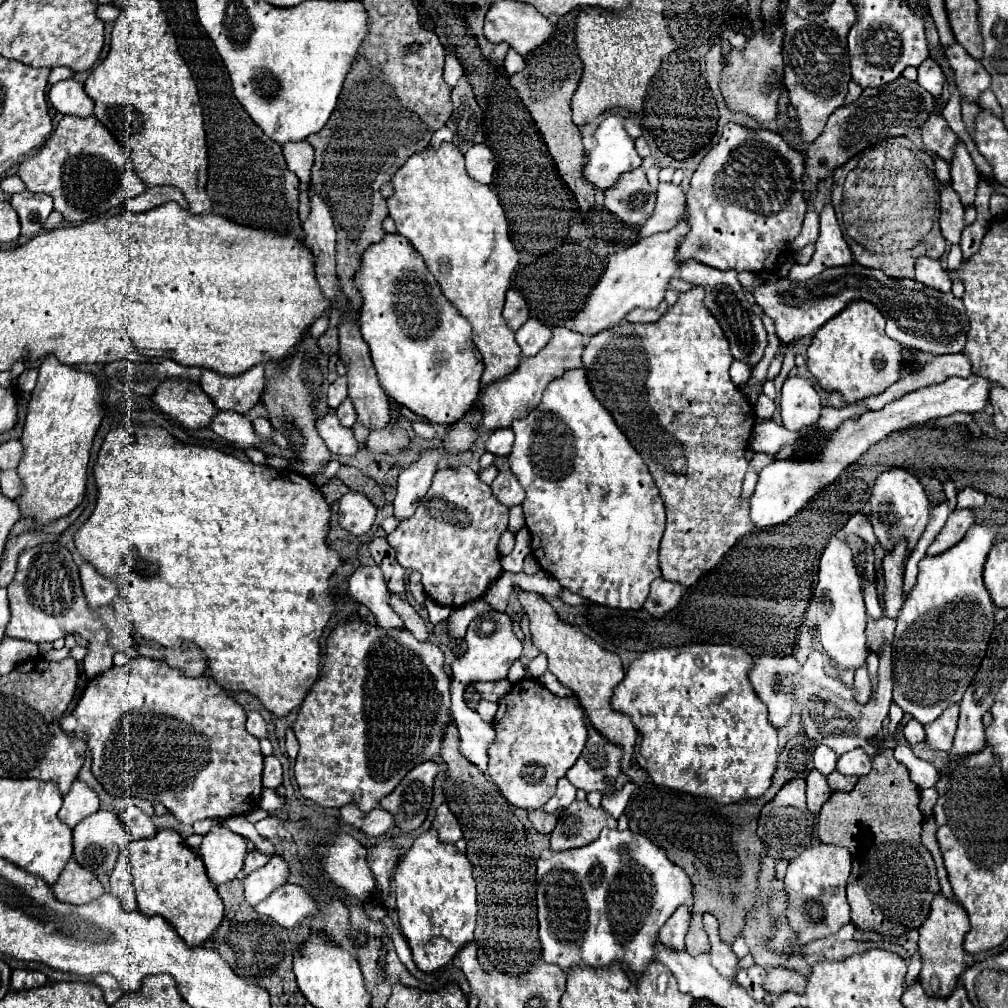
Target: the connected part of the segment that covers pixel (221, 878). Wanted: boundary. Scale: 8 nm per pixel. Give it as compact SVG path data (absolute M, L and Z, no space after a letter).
M214 826L202 842L200 856L214 886L238 878L246 858L246 840L224 826Z

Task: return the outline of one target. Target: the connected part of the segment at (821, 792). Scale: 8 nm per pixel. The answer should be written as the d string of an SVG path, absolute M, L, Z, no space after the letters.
M812 770L806 778L808 782L808 788L806 788L806 796L808 796L808 810L812 814L818 814L822 804L832 796L832 790L826 782L826 776L820 774L818 770Z

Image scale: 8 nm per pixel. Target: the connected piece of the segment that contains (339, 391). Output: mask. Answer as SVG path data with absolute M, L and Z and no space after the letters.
M338 376L338 380L332 382L330 388L328 388L328 404L330 404L330 408L336 410L346 396L348 396L348 380L346 380L346 376Z

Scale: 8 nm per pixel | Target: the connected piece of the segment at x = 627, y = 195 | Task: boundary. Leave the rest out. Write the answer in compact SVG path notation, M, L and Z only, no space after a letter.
M644 168L628 172L616 182L616 188L604 192L606 208L628 224L644 224L656 206L654 190L646 180Z

